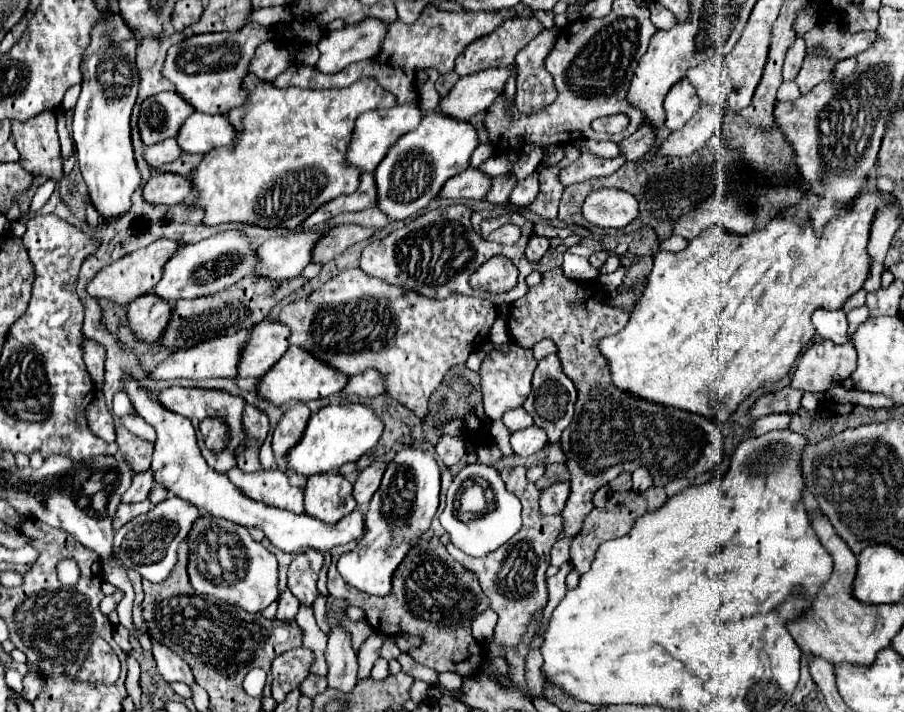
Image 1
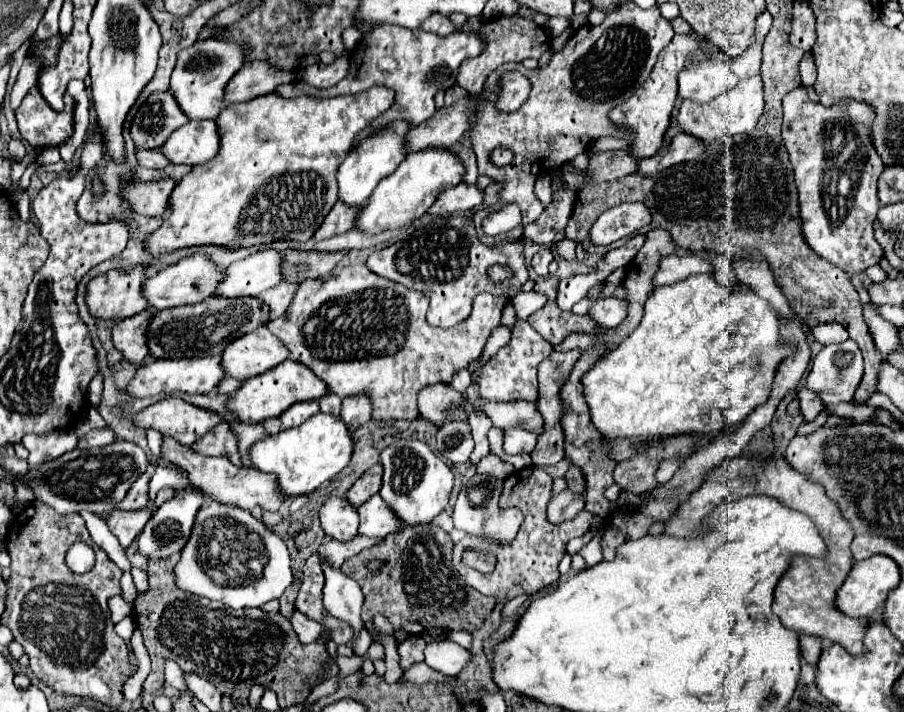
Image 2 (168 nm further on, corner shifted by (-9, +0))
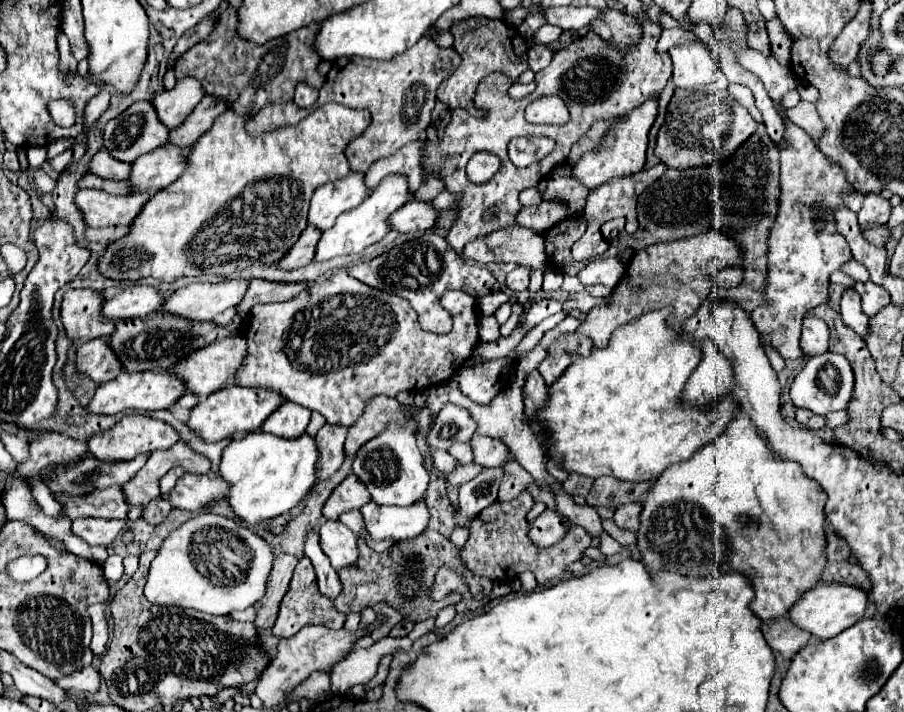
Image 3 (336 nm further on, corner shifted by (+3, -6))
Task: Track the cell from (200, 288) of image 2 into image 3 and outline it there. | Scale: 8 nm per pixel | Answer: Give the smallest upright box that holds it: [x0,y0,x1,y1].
[102,284,164,320]

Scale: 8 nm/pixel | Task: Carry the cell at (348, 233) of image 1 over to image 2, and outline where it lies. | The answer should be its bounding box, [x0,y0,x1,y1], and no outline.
[284,250,346,282]

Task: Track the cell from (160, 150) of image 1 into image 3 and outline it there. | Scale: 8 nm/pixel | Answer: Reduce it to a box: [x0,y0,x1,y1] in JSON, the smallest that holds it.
[88,148,130,180]

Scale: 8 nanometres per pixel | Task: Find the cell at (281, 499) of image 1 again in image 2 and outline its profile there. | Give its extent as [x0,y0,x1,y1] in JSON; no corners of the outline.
[162,436,288,512]

